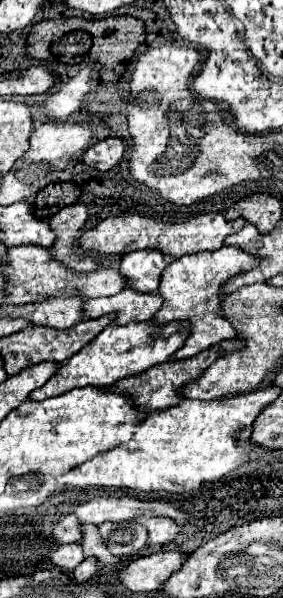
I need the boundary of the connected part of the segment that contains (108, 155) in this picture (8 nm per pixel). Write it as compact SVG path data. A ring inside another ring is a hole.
M110 137L110 139L104 139L104 141L98 141L94 143L82 157L80 161L84 161L86 165L90 167L96 167L100 171L108 171L112 167L116 167L122 157L124 157L124 151L126 151L126 145L120 137Z

